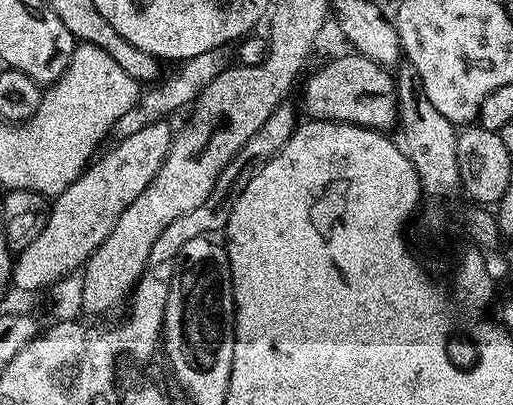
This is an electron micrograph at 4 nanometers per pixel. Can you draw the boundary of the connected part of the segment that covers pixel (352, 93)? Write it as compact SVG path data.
M348 51L345 57L336 57L333 61L326 62L305 83L302 113L305 118L315 122L341 121L347 125L365 125L367 129L391 130L391 125L395 126L398 121L397 89L393 74L385 66L371 61L369 57L364 57L355 51Z

